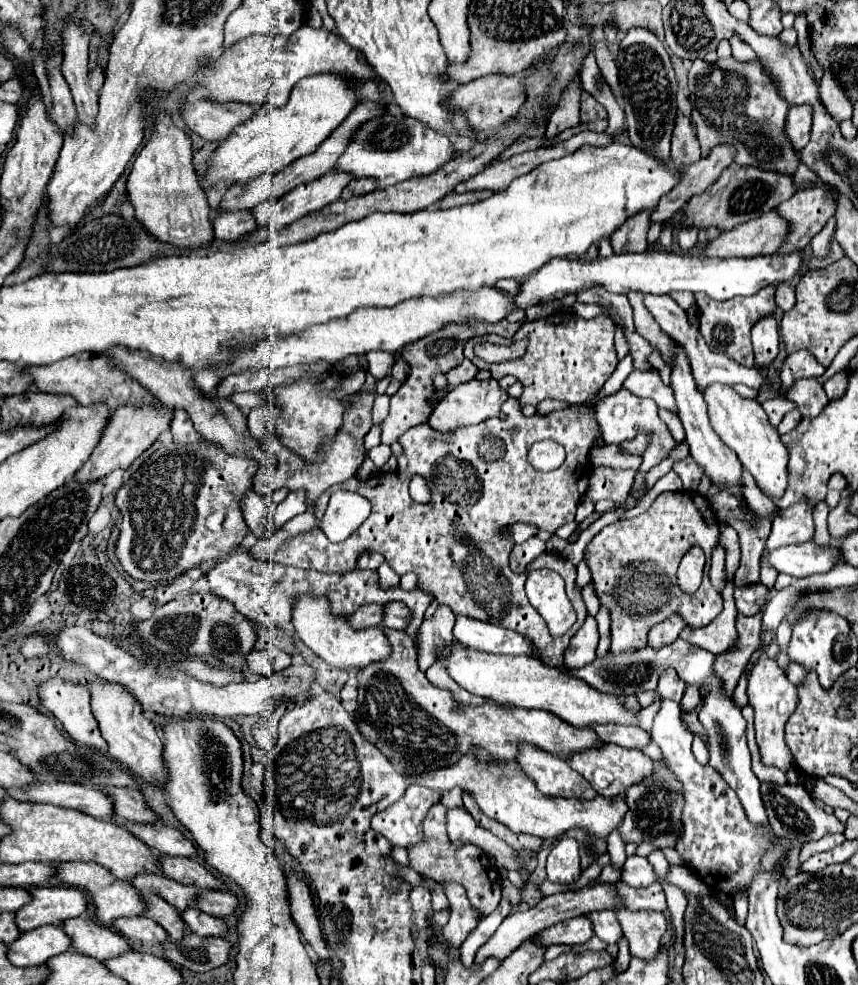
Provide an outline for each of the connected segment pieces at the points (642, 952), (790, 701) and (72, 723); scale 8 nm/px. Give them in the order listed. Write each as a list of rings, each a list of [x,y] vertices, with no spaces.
[[[618,911],[618,921],[622,925],[622,931],[630,943],[630,955],[638,957],[638,959],[646,959],[650,961],[652,957],[656,957],[662,949],[662,935],[666,933],[666,917],[662,913],[656,911]]]
[[[762,655],[752,667],[752,673],[748,679],[748,703],[754,707],[754,727],[756,727],[756,741],[760,747],[762,763],[772,763],[782,771],[794,767],[788,745],[780,745],[780,741],[784,741],[784,725],[798,705],[796,687],[786,679],[786,675],[776,665],[776,661],[768,659],[766,655]]]
[[[56,677],[40,685],[40,699],[74,741],[106,753],[106,741],[102,739],[90,709],[90,693],[82,685],[74,685]]]

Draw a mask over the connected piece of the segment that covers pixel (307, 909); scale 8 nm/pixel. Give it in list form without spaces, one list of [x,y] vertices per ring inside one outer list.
[[[290,869],[286,871],[286,881],[288,881],[288,897],[292,903],[292,917],[294,923],[302,929],[304,941],[310,949],[310,953],[322,961],[330,961],[330,951],[324,943],[322,937],[322,929],[318,925],[318,917],[316,917],[316,909],[314,909],[314,901],[310,895],[310,889],[304,881],[298,881]]]

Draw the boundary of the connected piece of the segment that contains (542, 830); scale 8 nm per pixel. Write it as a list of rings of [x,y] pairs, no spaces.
[[[468,751],[462,755],[462,759],[446,769],[426,773],[414,783],[430,787],[430,789],[452,789],[454,785],[470,791],[474,799],[478,801],[480,809],[510,827],[516,833],[532,833],[542,839],[556,839],[558,835],[564,835],[570,829],[584,829],[590,837],[606,839],[616,827],[620,827],[620,821],[624,821],[628,813],[628,805],[624,801],[624,795],[616,797],[594,797],[592,801],[586,799],[564,799],[564,797],[546,797],[542,795],[536,785],[530,781],[530,777],[520,769],[516,763],[508,763],[502,767],[488,765],[488,753],[484,751]]]

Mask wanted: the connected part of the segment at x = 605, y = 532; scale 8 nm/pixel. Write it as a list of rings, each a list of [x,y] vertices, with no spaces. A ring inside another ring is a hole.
[[[666,491],[646,513],[606,525],[588,543],[584,563],[590,567],[600,603],[612,617],[612,653],[642,649],[652,625],[658,625],[672,613],[678,613],[692,629],[708,625],[722,613],[722,597],[710,583],[712,547],[720,537],[716,515],[711,511],[709,500],[698,493]],[[692,545],[700,545],[706,553],[706,575],[696,593],[684,593],[676,585],[676,571],[680,559]]]

